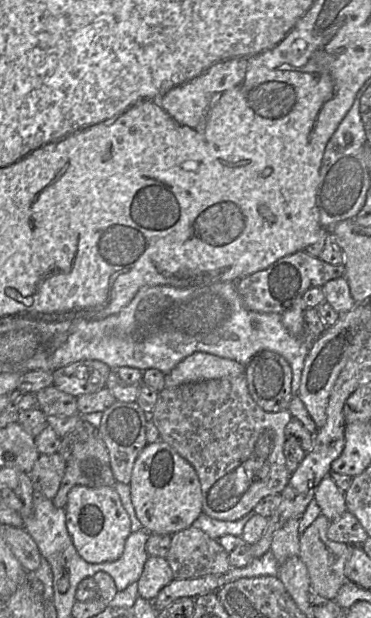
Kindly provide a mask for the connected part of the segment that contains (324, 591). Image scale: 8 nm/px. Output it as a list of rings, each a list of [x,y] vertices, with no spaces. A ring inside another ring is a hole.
[[[321,514],[300,534],[298,557],[306,565],[310,579],[310,592],[329,600],[335,600],[339,589],[346,582],[344,569],[353,550],[353,545],[335,542],[327,537],[327,530],[331,522],[326,516]]]

